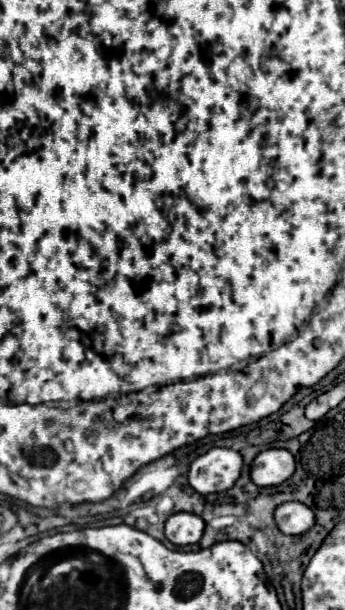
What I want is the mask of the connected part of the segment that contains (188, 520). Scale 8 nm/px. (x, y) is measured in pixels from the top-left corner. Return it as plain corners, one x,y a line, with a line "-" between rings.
174,513
164,527
166,539
174,545
198,543
204,533
204,521
194,513

